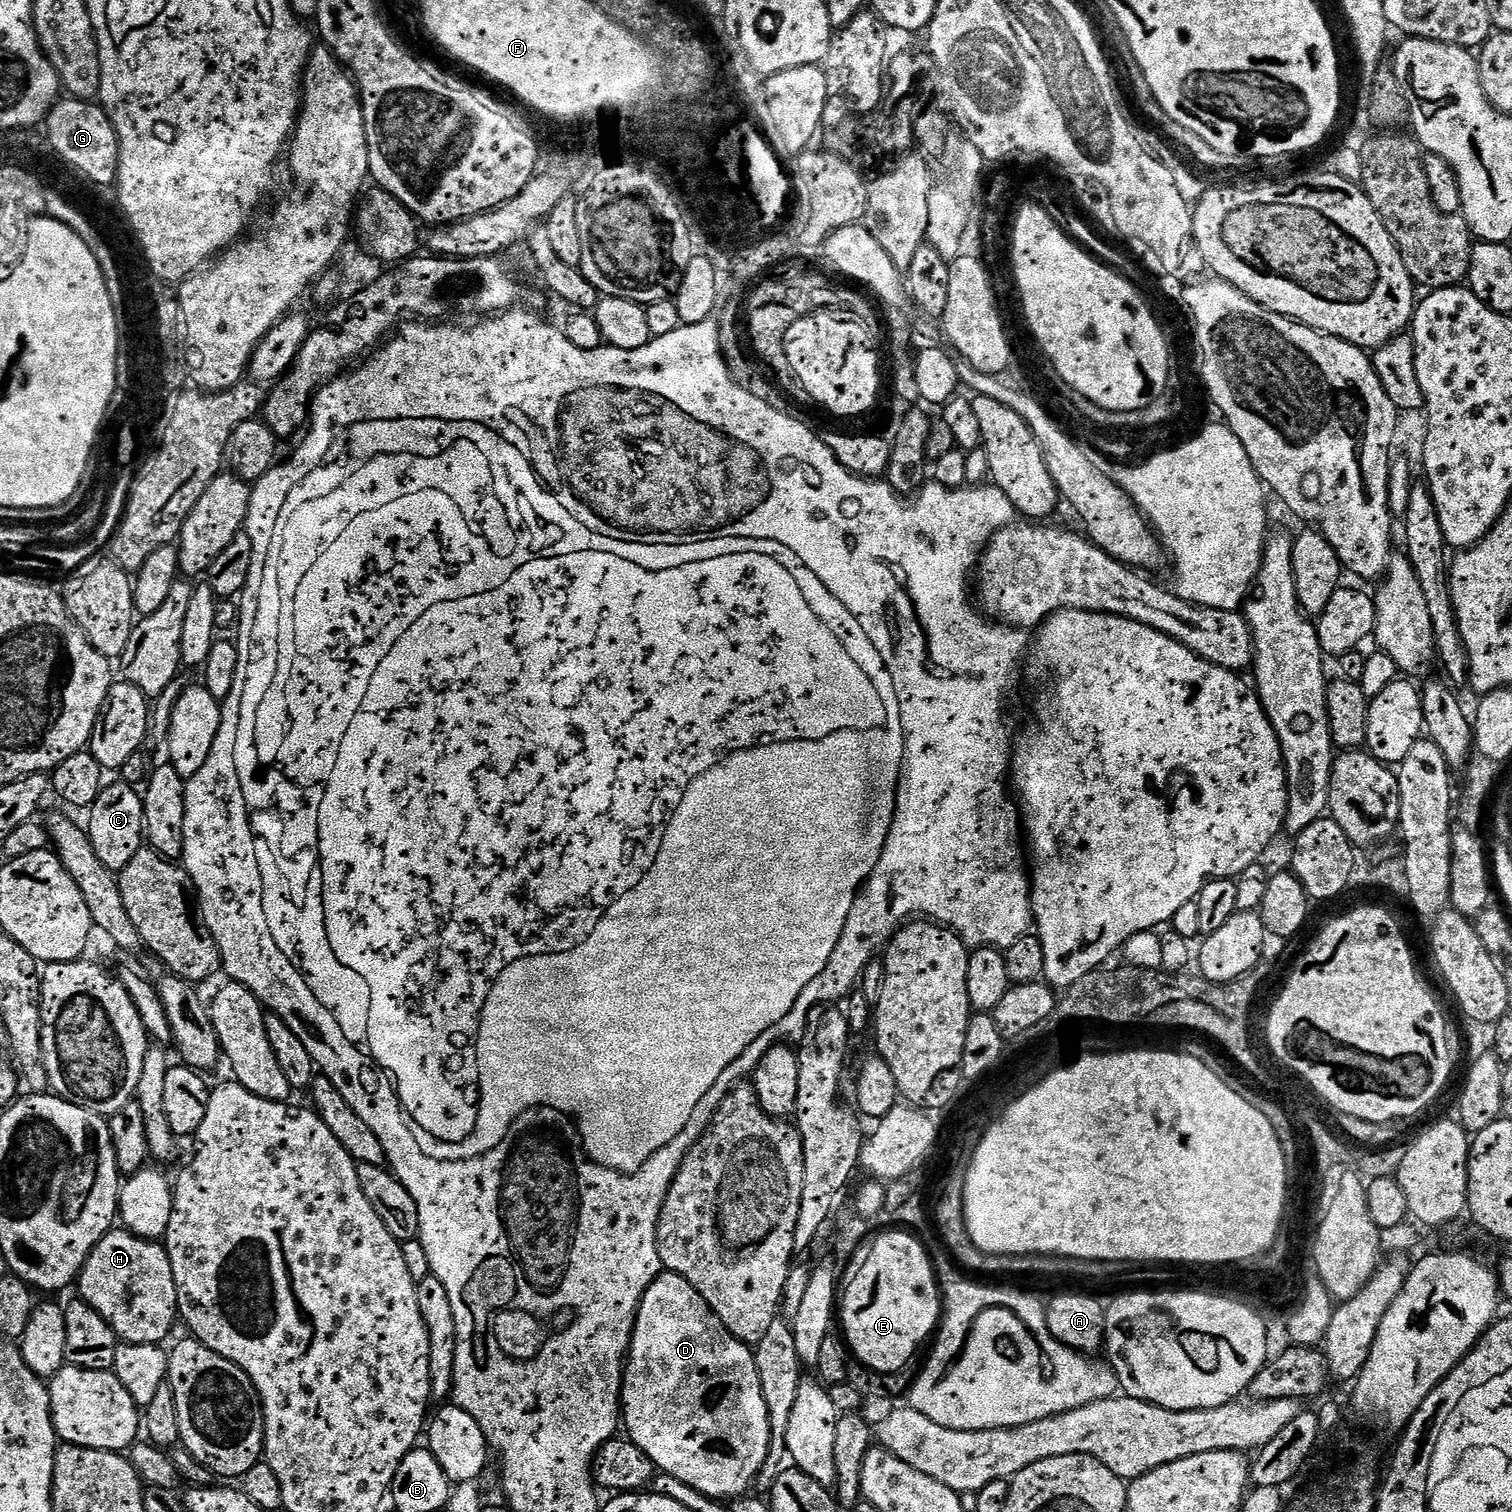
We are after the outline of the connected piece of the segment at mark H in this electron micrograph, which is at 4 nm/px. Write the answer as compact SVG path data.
M113 1230L108 1232L103 1238L102 1242L98 1242L98 1246L94 1246L94 1250L90 1254L90 1258L84 1264L84 1269L81 1270L78 1277L78 1292L79 1299L85 1300L90 1306L94 1306L94 1310L98 1310L98 1314L102 1314L102 1318L106 1318L106 1322L110 1322L112 1329L116 1331L116 1335L120 1337L121 1341L129 1344L159 1344L165 1343L172 1335L172 1328L178 1323L178 1309L176 1306L176 1287L174 1286L174 1270L170 1266L170 1258L168 1257L168 1250L163 1243L154 1240L144 1240L140 1236L134 1235L127 1230Z

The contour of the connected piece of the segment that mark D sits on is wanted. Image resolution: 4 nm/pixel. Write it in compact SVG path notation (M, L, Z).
M664 1270L660 1277L646 1290L640 1300L640 1309L636 1315L636 1325L632 1331L632 1344L628 1348L628 1358L624 1366L624 1387L622 1389L622 1428L627 1439L637 1444L653 1460L661 1473L672 1475L679 1482L692 1487L701 1494L719 1502L731 1502L747 1493L755 1485L756 1476L766 1462L766 1456L772 1445L772 1422L766 1398L762 1394L762 1382L758 1378L758 1366L753 1349L738 1340L726 1330L726 1326L714 1314L714 1310L704 1301L702 1294L678 1274Z

